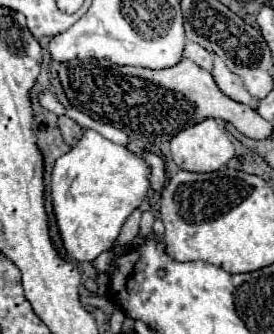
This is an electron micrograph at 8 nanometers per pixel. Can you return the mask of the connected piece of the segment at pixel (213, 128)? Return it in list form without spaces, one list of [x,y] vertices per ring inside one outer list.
[[[205,119],[171,139],[171,157],[179,169],[211,173],[233,159],[235,147],[215,119]]]

